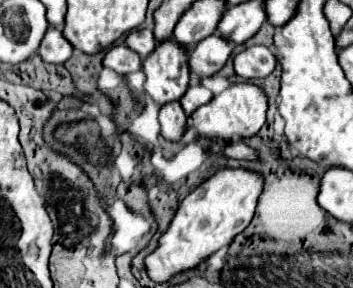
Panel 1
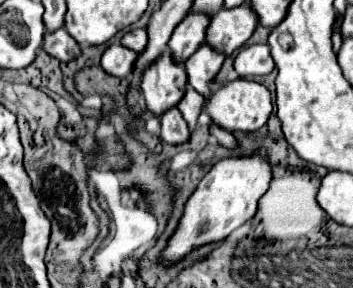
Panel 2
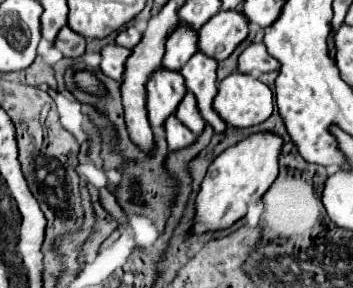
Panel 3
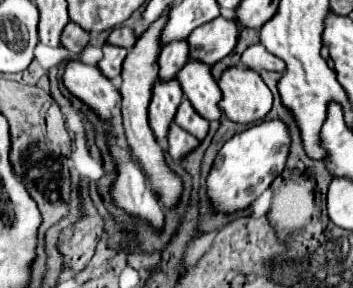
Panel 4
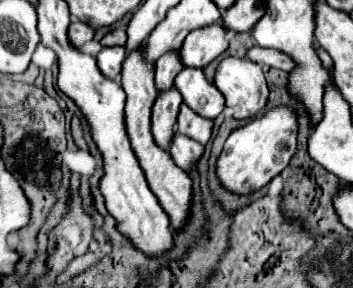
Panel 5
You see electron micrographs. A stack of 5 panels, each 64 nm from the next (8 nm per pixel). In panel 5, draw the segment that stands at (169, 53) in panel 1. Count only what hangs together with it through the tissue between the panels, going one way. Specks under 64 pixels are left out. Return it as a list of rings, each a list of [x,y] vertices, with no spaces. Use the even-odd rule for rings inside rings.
[[[172,86],[168,92],[158,92],[158,98],[152,106],[152,136],[162,148],[168,148],[174,136],[180,104],[182,96],[180,92],[176,92],[176,86]]]

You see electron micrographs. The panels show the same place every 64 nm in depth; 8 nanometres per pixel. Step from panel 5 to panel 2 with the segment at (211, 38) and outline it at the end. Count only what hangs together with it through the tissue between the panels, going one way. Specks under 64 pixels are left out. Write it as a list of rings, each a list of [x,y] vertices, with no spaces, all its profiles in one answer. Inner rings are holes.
[[[244,2],[236,8],[222,8],[208,26],[206,42],[224,54],[232,54],[240,48],[256,30],[258,16],[254,16],[250,2]]]

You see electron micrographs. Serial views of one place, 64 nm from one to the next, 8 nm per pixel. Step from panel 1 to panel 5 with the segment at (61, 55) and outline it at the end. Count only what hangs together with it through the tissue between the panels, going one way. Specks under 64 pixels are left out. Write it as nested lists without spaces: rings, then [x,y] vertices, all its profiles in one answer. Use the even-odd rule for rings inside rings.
[[[72,20],[72,24],[68,26],[68,40],[72,46],[82,48],[82,44],[90,42],[92,38],[94,38],[94,30],[88,24],[84,24],[80,20]]]

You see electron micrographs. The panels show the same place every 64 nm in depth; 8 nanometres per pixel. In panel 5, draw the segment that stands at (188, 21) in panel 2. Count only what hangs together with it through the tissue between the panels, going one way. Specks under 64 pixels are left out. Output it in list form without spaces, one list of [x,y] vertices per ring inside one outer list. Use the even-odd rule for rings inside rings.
[[[168,52],[168,56],[162,56],[156,60],[156,88],[158,90],[168,90],[174,84],[176,74],[184,66],[180,64],[180,54],[178,52]]]

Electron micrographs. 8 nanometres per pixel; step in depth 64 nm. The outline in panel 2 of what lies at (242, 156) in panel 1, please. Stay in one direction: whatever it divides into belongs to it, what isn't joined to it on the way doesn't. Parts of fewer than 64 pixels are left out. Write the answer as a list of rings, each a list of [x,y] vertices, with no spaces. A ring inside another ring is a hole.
[[[212,126],[212,128],[210,128],[210,134],[212,134],[212,138],[216,138],[216,142],[218,142],[220,146],[224,146],[224,148],[228,148],[228,150],[236,150],[236,148],[238,148],[236,138],[234,138],[230,132],[226,132],[226,130]]]

